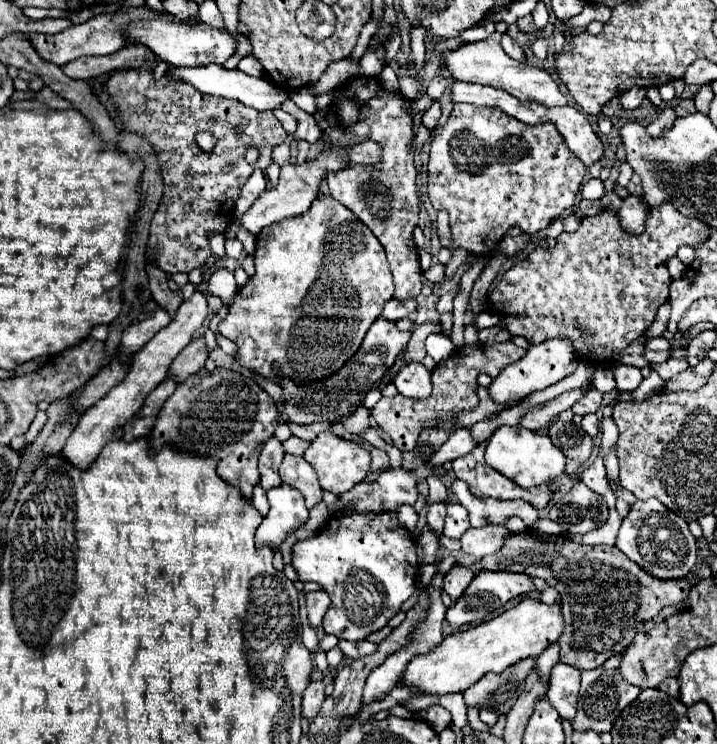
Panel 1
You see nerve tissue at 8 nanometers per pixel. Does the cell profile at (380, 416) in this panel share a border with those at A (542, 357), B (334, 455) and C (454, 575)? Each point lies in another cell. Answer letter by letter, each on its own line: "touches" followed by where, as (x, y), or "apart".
A: touches (509, 364)
B: apart
C: apart

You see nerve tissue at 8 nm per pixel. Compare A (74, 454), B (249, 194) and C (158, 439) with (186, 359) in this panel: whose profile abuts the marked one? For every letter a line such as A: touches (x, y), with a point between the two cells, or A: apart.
A: touches (176, 356)
B: apart
C: touches (191, 374)

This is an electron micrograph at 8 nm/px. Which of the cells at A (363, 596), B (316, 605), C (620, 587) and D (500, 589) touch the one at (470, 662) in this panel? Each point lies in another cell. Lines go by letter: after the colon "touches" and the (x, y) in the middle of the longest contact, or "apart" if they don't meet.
A: apart
B: apart
C: touches (563, 619)
D: touches (479, 622)

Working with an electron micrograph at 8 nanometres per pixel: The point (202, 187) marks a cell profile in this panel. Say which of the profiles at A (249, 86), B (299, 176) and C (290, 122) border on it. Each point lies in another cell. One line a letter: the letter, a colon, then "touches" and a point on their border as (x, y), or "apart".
A: touches (217, 96)
B: touches (228, 225)
C: touches (279, 121)

